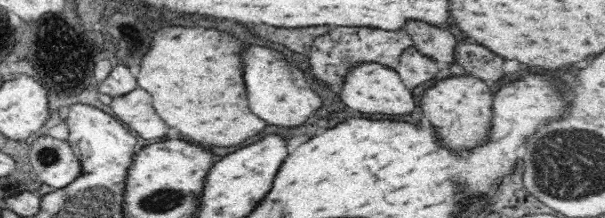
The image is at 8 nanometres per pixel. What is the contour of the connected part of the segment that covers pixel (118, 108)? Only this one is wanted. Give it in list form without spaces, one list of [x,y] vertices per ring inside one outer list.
[[[142,88],[112,98],[109,110],[128,129],[136,131],[144,139],[161,141],[168,133],[168,125],[156,115],[152,97]]]

